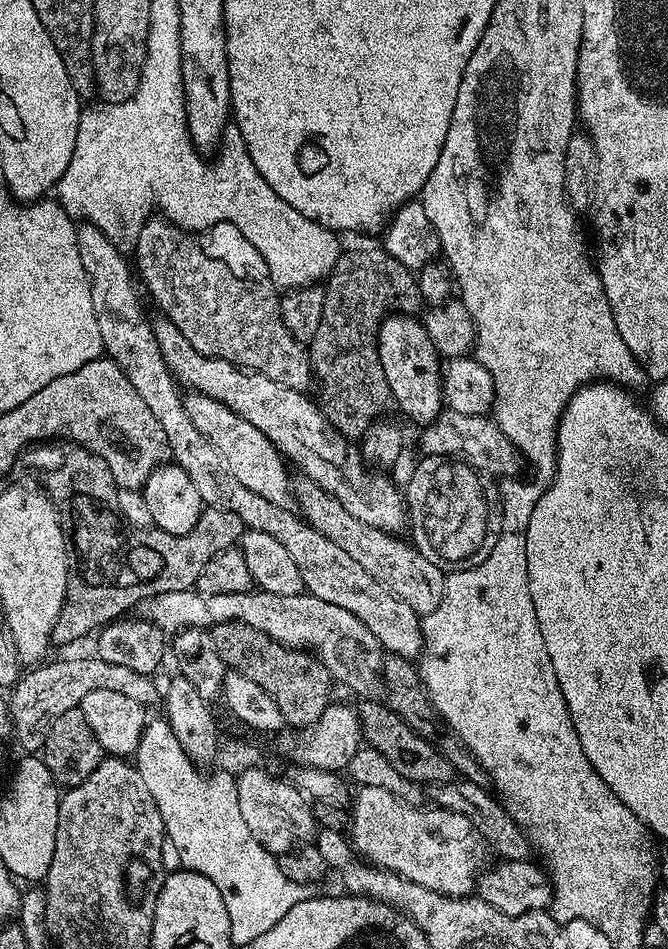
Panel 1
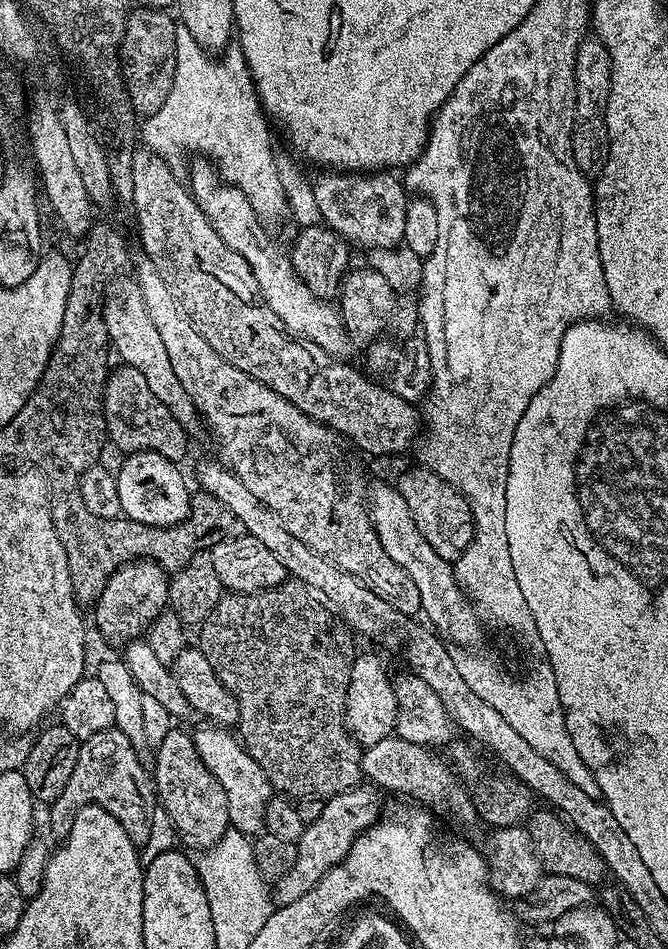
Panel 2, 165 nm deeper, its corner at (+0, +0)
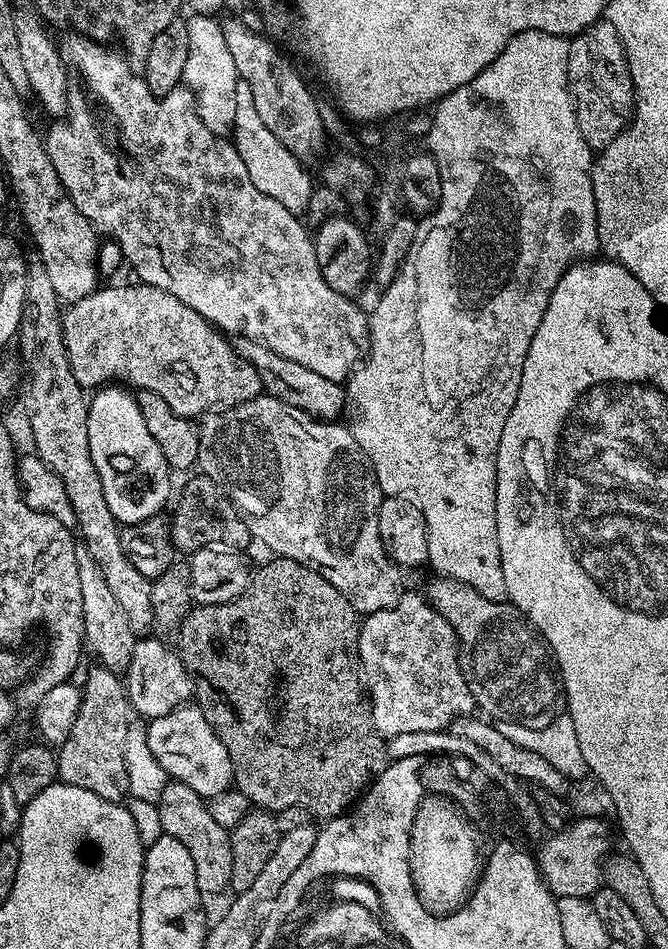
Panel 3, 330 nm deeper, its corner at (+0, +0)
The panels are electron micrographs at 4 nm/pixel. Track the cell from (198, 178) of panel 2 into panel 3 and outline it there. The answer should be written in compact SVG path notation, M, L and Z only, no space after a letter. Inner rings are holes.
M68 34L62 40L62 55L69 65L72 64L80 71L80 76L84 79L84 84L104 103L104 108L116 119L116 124L120 127L120 140L124 143L124 152L132 159L132 169L127 172L120 165L120 160L108 149L106 141L100 137L100 128L96 125L96 120L92 117L92 112L88 109L88 104L84 100L69 101L69 109L63 118L57 119L56 123L56 144L50 148L44 148L54 166L54 170L60 179L60 185L64 187L64 193L72 199L78 214L88 220L88 224L93 231L101 237L107 238L111 243L120 247L120 255L136 271L135 279L142 284L149 284L155 288L165 288L178 302L190 306L209 324L220 329L223 333L241 332L239 335L246 340L254 340L258 344L265 344L274 354L286 358L290 362L298 362L298 366L306 366L306 370L314 370L314 374L322 374L322 378L330 378L337 382L347 381L351 376L353 368L357 367L362 360L362 350L368 347L368 316L365 313L352 312L353 301L347 296L338 294L326 286L322 278L322 270L318 270L318 258L316 257L316 246L309 229L302 223L301 217L295 212L286 210L282 202L274 202L254 182L250 182L250 174L246 170L246 162L238 154L235 143L231 139L223 136L216 136L202 122L202 118L196 113L196 100L192 97L192 92L183 86L170 90L165 96L155 96L148 88L148 83L144 81L143 75L137 74L128 67L127 59L119 51L107 52L103 43L89 40L87 36L79 34Z

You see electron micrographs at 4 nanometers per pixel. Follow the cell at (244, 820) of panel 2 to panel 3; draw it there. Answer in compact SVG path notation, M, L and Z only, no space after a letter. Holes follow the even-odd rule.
M187 703L168 714L151 717L147 724L146 739L150 754L158 758L162 770L166 770L171 779L181 780L190 786L190 790L205 798L222 794L233 787L230 754L226 754L226 746L222 746L200 707Z

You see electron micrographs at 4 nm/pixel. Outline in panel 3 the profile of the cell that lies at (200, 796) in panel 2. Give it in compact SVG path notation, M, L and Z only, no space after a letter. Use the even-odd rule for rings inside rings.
M169 779L158 801L160 824L163 835L178 838L182 846L194 858L194 878L201 894L220 892L232 882L232 855L230 854L230 832L214 820L205 797L199 796L181 780Z

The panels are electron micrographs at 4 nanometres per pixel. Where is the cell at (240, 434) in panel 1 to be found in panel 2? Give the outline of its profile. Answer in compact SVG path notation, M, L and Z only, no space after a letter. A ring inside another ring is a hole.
M117 278L108 285L104 294L104 320L108 331L108 342L113 353L121 356L127 367L138 370L142 378L150 385L150 394L162 402L178 418L178 422L184 427L184 431L195 434L202 428L202 420L198 415L192 399L186 394L182 382L178 382L178 374L174 374L174 366L170 366L170 358L166 354L166 346L155 328L154 322L150 322L150 314L146 314L146 306L142 306L142 290L135 279Z

